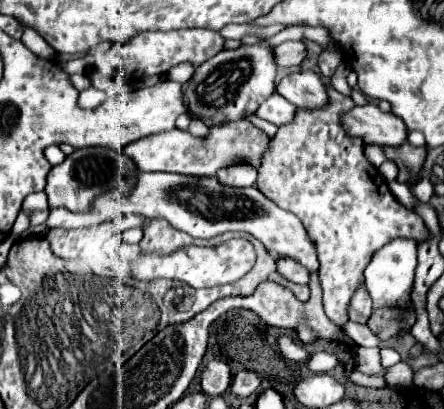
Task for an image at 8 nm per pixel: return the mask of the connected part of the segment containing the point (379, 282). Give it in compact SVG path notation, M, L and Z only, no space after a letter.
M394 239L386 247L374 253L370 265L366 267L366 289L372 297L372 309L396 309L398 321L400 321L400 335L408 335L410 329L416 323L416 311L414 303L410 301L410 289L412 289L412 279L414 279L414 269L416 269L416 243L412 239Z

